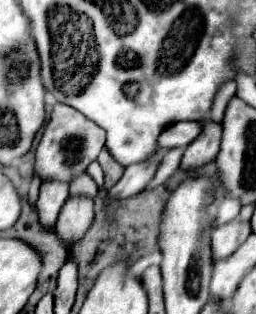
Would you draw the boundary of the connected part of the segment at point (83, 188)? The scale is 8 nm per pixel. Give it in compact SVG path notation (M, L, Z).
M84 171L80 177L76 177L76 181L70 183L70 195L88 195L88 197L94 197L98 191L94 179Z

